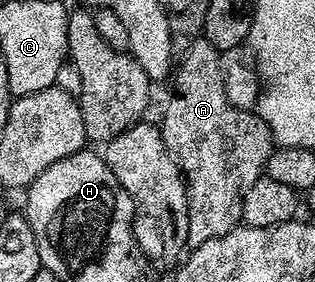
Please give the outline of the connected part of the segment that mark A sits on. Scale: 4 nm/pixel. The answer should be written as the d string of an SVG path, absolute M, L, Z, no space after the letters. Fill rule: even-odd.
M204 37L195 38L189 49L181 52L172 79L178 82L178 92L171 97L170 104L162 115L160 130L166 150L178 160L182 179L186 183L188 197L186 242L191 248L195 248L204 245L204 241L212 241L212 237L224 237L224 233L242 223L244 193L257 179L263 178L266 162L276 144L261 115L253 110L230 104L224 93L221 54L218 48L213 47Z

